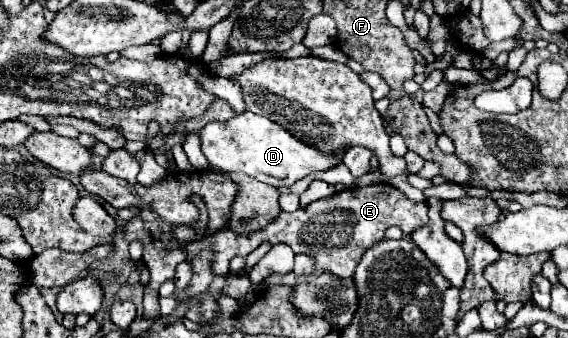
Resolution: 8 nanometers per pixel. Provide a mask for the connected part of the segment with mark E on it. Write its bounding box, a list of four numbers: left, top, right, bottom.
[184,182,428,278]

